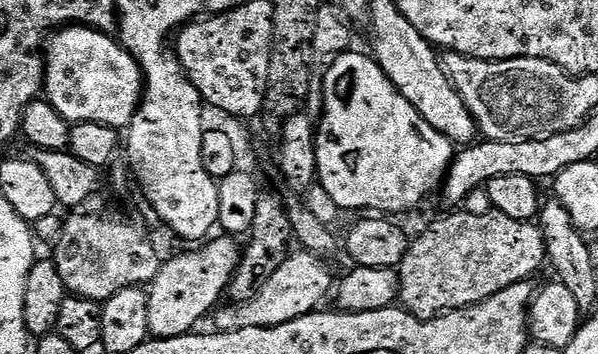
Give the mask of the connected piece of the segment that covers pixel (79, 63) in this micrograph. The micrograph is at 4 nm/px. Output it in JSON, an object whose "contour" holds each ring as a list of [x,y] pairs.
{"contour":[[[68,25],[56,30],[46,44],[43,91],[52,109],[71,125],[100,123],[126,129],[139,108],[143,74],[118,38],[91,27]]]}

